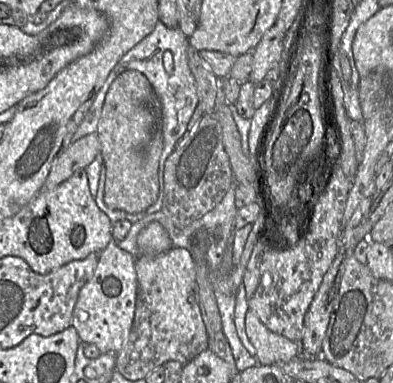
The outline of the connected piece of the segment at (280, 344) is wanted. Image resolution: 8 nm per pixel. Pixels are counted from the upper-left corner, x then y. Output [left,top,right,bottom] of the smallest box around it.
[245,309,302,365]

